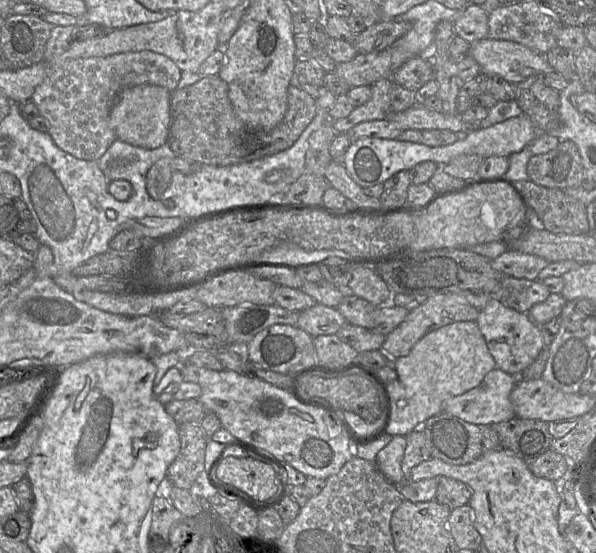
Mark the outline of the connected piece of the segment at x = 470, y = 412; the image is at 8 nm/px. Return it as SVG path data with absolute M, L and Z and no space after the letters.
M499 368L488 372L473 389L447 399L443 411L472 424L491 425L516 416L510 393L518 375Z

